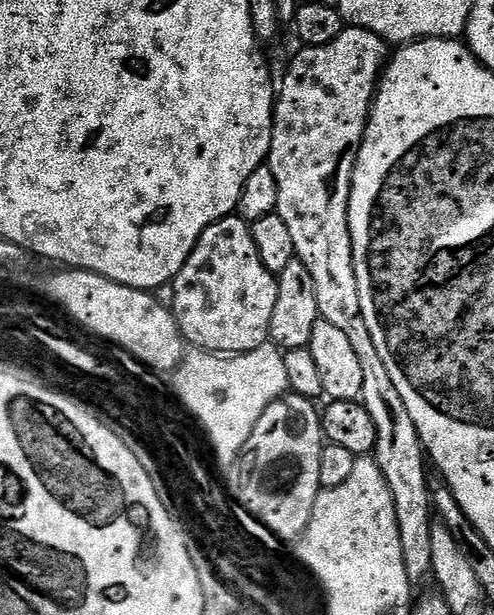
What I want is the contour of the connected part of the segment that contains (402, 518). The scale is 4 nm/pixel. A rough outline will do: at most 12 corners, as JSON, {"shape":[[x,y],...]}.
{"shape":[[346,27],[280,81],[268,164],[319,318],[348,335],[404,571],[433,574],[422,440],[360,311],[354,164],[388,42]]}

